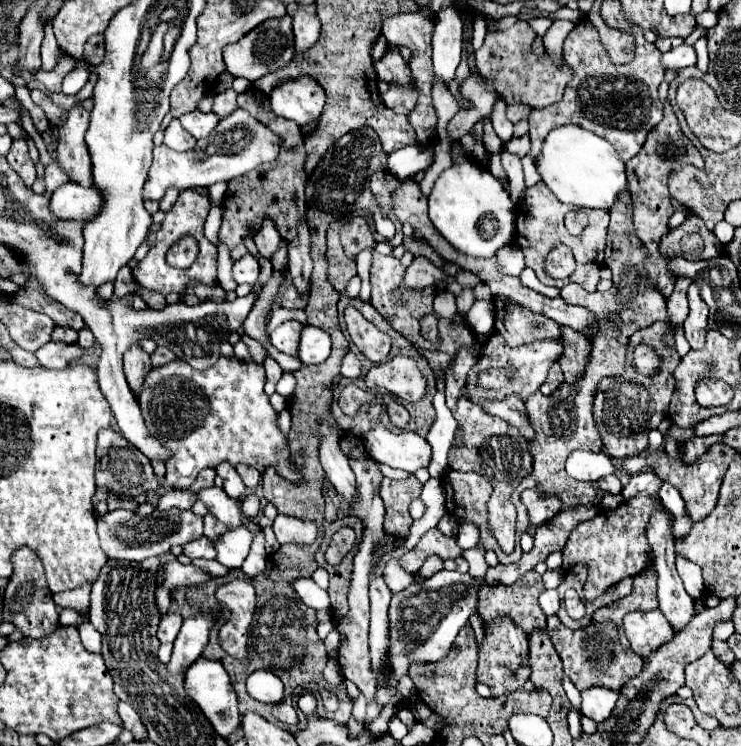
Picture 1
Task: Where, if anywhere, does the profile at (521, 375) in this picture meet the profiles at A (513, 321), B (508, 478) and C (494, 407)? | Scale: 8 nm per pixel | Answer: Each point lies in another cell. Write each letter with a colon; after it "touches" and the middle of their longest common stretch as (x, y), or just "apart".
A: touches (522, 344)
B: touches (471, 400)
C: touches (502, 398)

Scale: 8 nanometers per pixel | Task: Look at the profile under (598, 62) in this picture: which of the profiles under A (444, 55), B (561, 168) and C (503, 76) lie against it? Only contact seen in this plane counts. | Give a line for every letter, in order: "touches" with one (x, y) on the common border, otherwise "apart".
A: apart
B: touches (586, 130)
C: touches (563, 90)

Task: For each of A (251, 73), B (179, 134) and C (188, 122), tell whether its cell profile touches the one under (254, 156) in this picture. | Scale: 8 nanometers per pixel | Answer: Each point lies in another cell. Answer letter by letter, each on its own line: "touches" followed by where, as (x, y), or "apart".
A: apart
B: touches (179, 150)
C: touches (211, 132)

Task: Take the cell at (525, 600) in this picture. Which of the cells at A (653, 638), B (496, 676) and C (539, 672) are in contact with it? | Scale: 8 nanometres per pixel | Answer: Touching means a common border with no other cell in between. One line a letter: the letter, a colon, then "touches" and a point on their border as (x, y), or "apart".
A: apart
B: touches (511, 619)
C: touches (535, 630)

